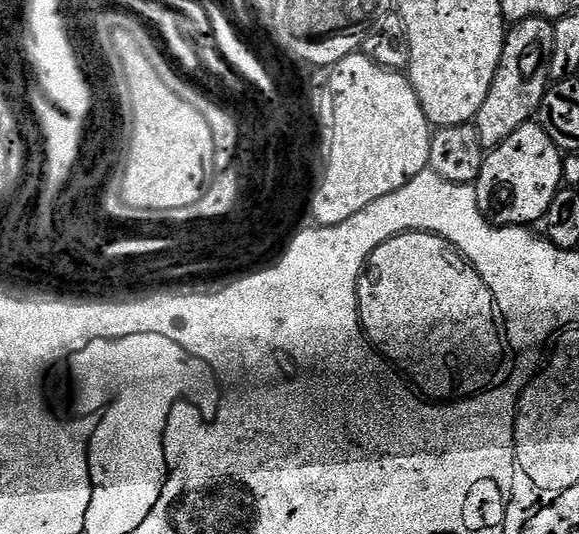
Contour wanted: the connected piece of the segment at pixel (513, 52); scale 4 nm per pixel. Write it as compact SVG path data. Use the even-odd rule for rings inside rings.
M540 16L525 18L506 29L501 62L497 66L493 86L489 86L489 94L485 94L485 102L481 102L481 110L477 110L473 121L484 149L501 146L501 142L505 142L513 130L522 124L532 123L538 113L541 98L549 87L554 29L552 21Z

